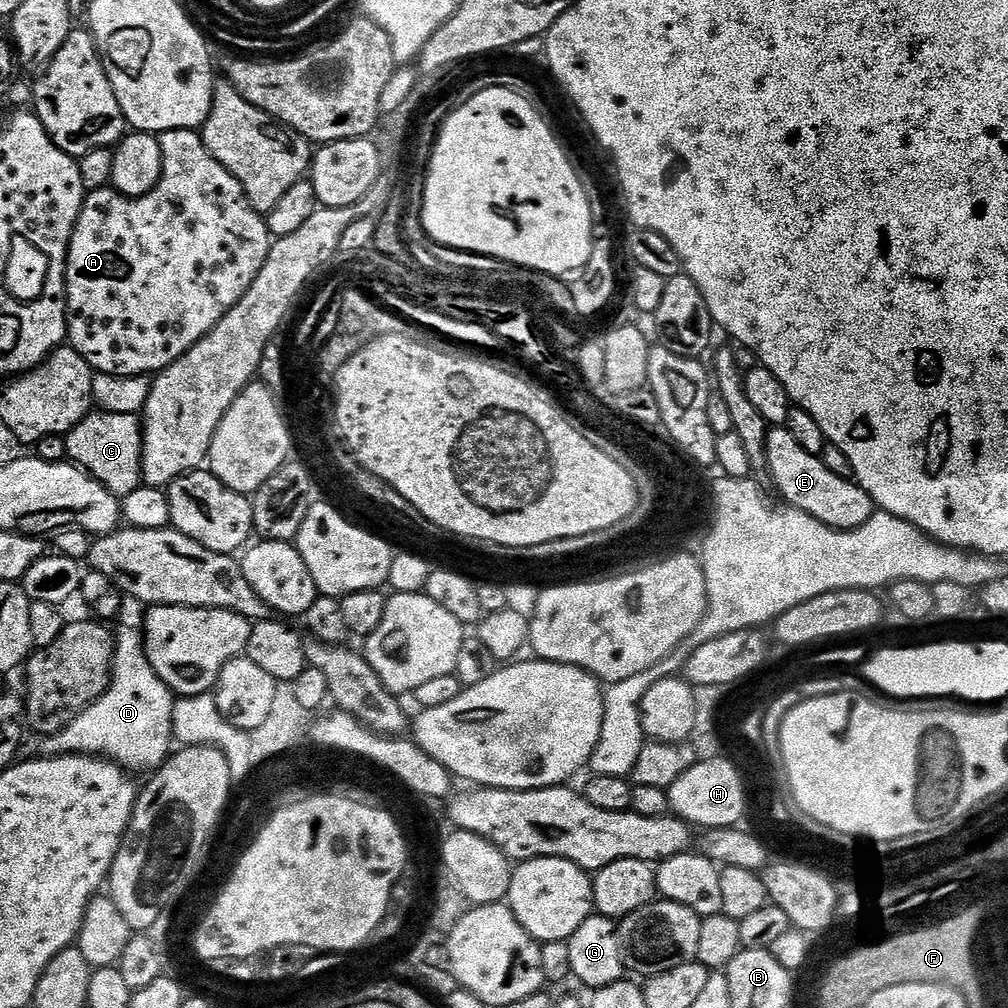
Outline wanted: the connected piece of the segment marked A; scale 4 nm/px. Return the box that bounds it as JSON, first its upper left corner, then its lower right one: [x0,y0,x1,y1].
[67,128,274,376]

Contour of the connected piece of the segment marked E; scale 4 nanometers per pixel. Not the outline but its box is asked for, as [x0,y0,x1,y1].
[766,426,874,530]

